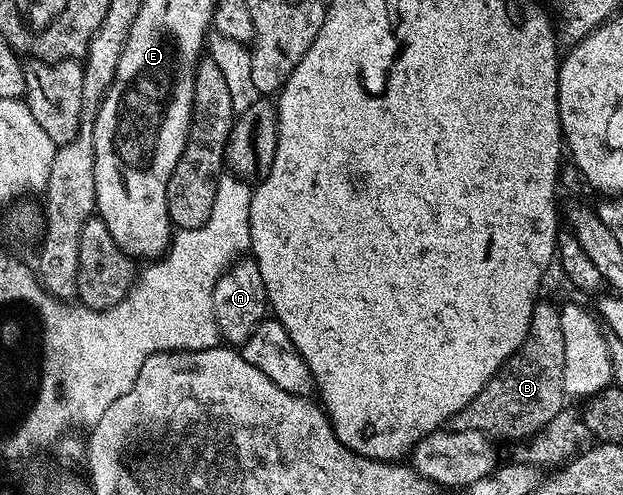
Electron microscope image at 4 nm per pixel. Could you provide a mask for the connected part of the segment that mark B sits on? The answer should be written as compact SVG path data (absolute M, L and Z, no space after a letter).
M539 301L533 306L533 316L523 345L493 374L491 381L451 420L455 431L484 431L490 436L506 435L525 441L541 431L566 406L563 365L565 342L563 321L558 304Z

